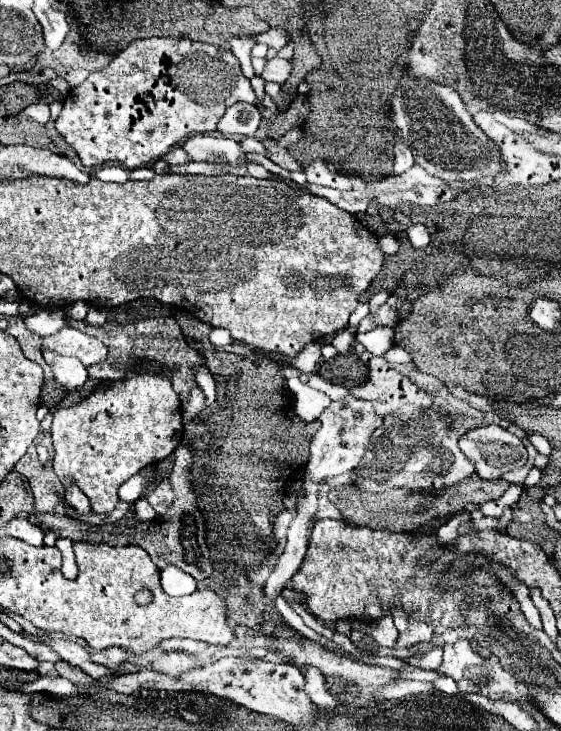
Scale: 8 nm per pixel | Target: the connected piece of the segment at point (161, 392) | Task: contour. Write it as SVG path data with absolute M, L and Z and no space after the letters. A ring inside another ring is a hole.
M135 373L129 379L121 381L103 381L87 399L81 403L55 411L53 427L53 445L55 445L55 473L61 479L63 487L77 483L79 489L89 497L91 509L95 513L111 513L119 501L117 489L139 469L149 463L157 463L171 455L183 437L183 419L181 419L181 401L173 389L169 377L161 373Z

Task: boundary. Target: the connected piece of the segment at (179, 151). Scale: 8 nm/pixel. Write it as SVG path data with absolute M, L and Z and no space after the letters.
M177 145L177 147L173 147L173 149L167 153L165 161L171 163L171 165L187 165L187 163L191 163L191 157L187 157L185 149L183 149L181 145Z

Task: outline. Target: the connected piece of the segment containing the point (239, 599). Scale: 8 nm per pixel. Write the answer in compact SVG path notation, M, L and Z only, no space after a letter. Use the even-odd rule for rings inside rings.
M239 575L237 589L229 589L229 625L231 629L235 625L247 625L253 633L263 635L259 629L259 615L267 611L263 601L263 589L255 583L251 583L247 577Z

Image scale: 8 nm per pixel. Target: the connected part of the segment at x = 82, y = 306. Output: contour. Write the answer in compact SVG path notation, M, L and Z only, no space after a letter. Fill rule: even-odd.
M75 301L67 307L67 315L71 315L71 319L77 319L77 321L83 321L85 315L89 311L89 303L87 301Z

